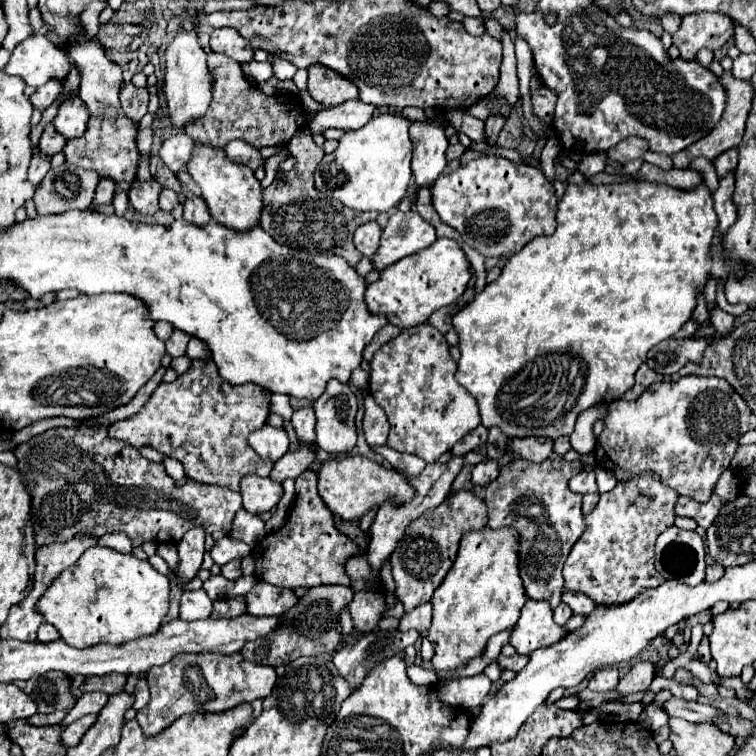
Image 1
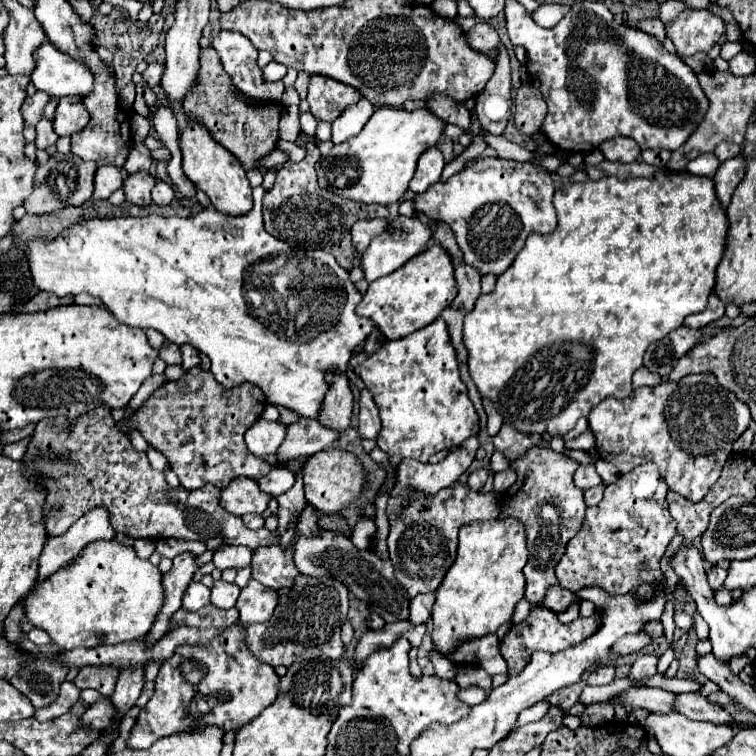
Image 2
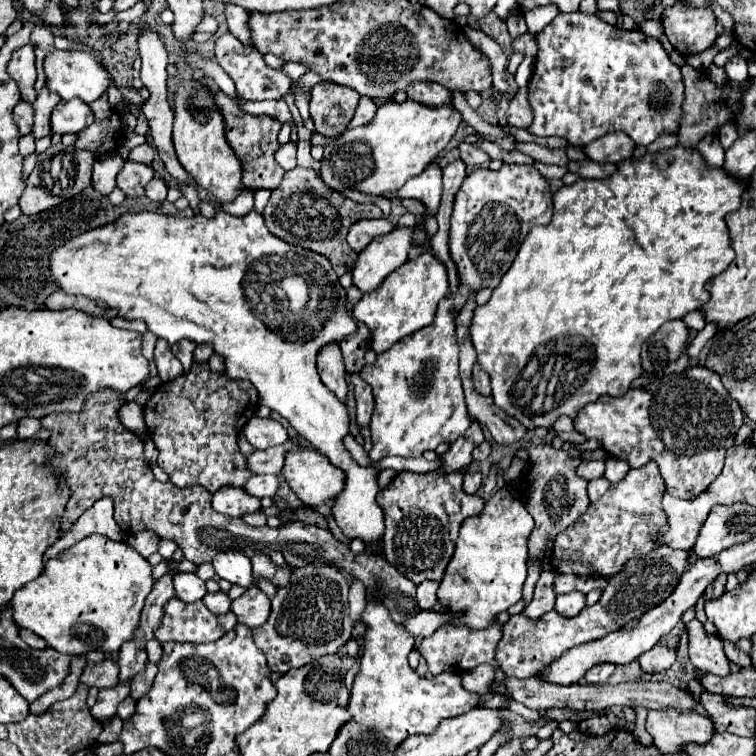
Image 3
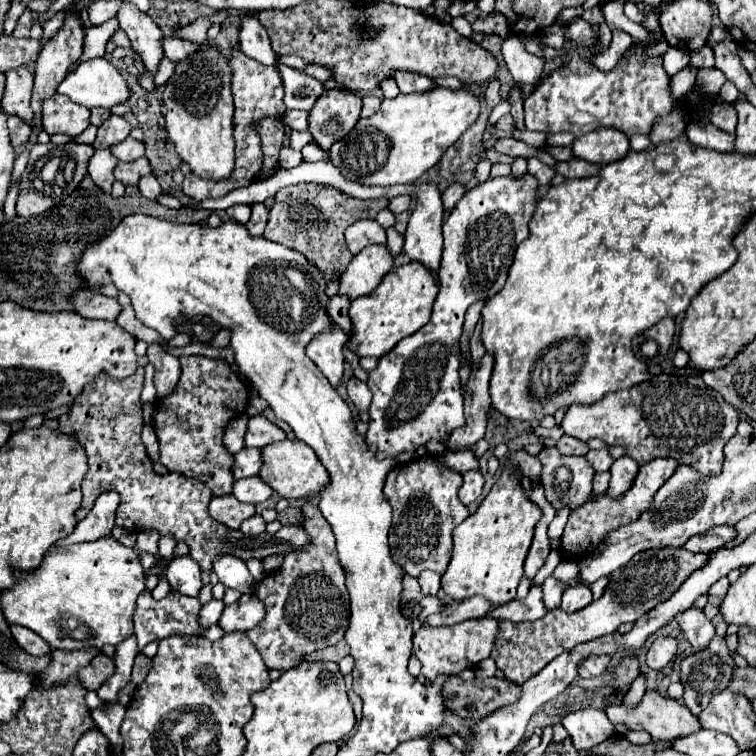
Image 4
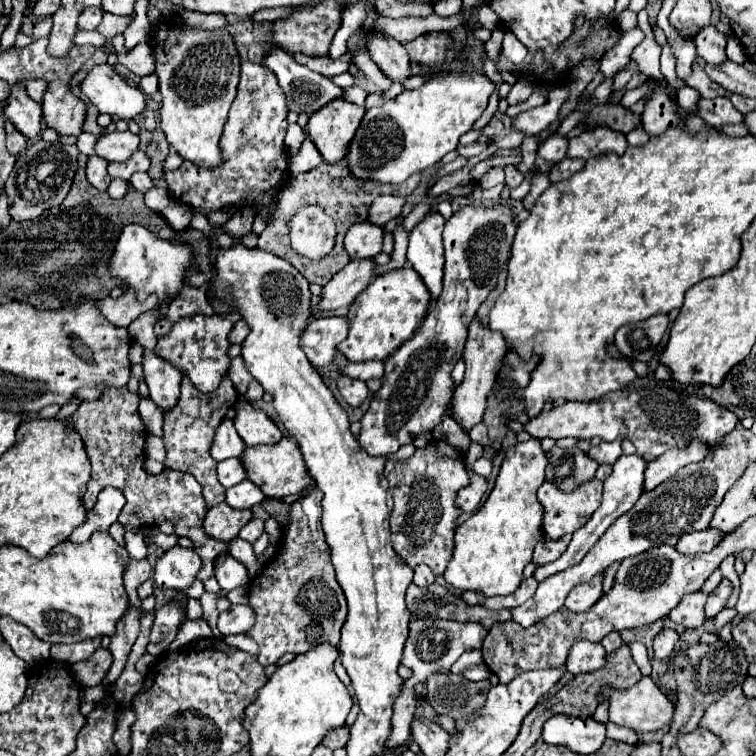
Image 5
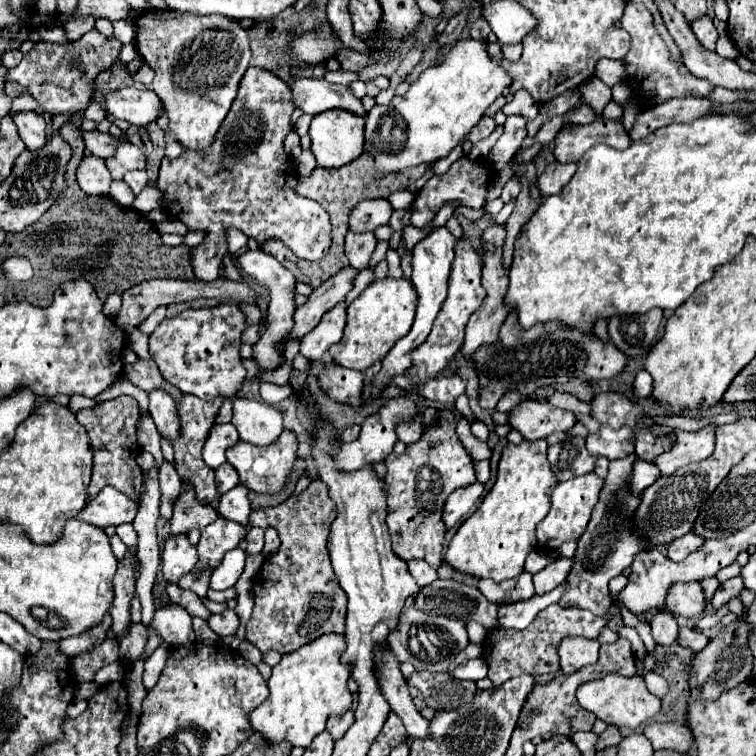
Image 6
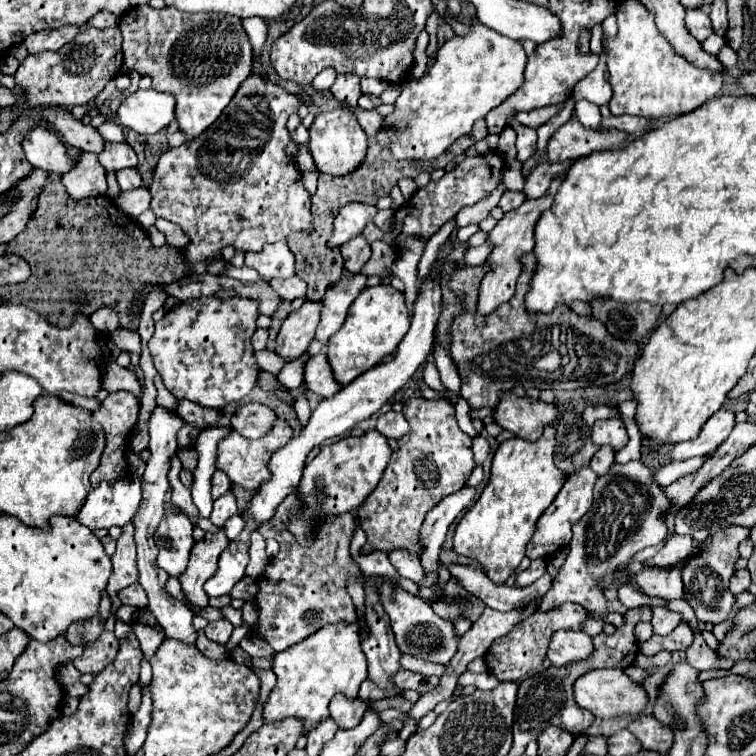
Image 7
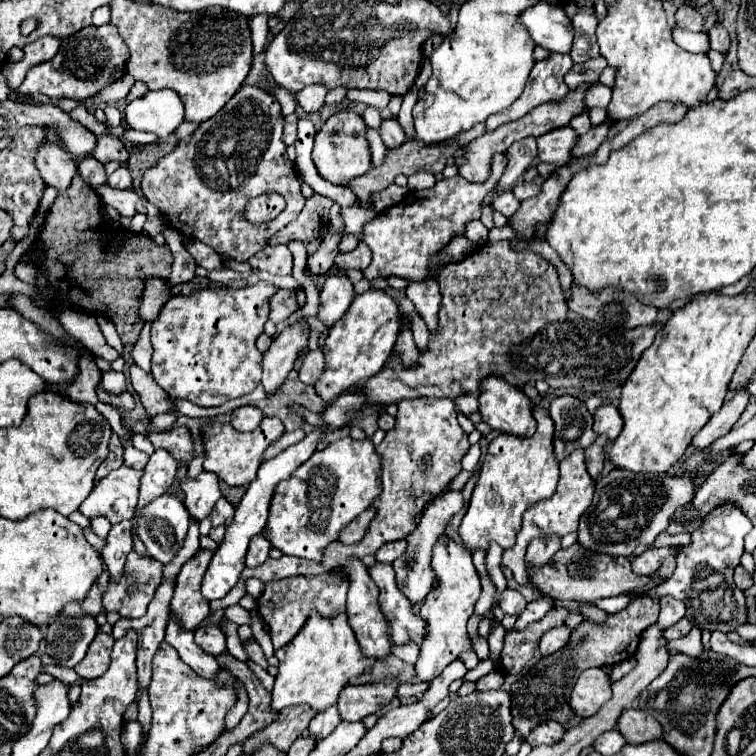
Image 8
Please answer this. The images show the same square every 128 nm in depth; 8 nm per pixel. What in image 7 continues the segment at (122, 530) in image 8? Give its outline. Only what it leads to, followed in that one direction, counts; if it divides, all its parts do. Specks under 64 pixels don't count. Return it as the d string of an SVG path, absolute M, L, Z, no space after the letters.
M134 524L122 528L122 536L118 538L116 552L112 556L114 574L108 582L108 596L112 600L112 614L122 606L118 592L138 582L138 566L136 566L136 542L134 542Z

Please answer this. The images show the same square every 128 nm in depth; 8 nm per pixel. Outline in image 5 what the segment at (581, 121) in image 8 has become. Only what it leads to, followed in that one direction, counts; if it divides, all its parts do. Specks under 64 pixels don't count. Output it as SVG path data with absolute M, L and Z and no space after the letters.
M631 59L628 66L615 76L614 86L612 86L612 90L622 90L622 88L624 88L626 84L628 84L629 80L631 79L631 76L638 72L639 70L635 61Z

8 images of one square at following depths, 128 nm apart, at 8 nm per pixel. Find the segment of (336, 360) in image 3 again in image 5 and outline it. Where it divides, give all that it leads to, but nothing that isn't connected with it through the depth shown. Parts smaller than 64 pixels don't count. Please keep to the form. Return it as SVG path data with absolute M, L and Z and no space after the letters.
M346 316L312 320L300 338L300 348L316 368L328 368L336 358L336 346L346 336L348 336Z

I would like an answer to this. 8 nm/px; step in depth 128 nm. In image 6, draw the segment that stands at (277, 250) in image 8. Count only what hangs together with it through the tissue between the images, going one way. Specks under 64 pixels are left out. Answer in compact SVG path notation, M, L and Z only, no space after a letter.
M248 250L244 254L238 256L238 266L240 270L256 280L262 288L266 288L270 302L268 302L268 310L266 310L266 318L260 322L260 330L258 330L258 342L252 344L252 358L256 362L256 366L264 372L274 372L284 364L284 354L280 350L280 344L288 338L288 334L292 332L292 320L294 320L294 312L296 312L296 278L290 274L290 270L286 270L274 256L262 252L262 250Z

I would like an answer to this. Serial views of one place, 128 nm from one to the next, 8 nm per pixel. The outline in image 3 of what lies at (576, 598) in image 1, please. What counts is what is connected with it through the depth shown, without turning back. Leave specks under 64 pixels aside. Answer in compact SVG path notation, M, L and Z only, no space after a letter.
M544 570L540 574L540 580L536 584L536 590L534 590L534 598L532 602L524 608L524 614L528 618L540 618L542 614L554 610L554 602L556 602L556 592L554 592L554 576Z

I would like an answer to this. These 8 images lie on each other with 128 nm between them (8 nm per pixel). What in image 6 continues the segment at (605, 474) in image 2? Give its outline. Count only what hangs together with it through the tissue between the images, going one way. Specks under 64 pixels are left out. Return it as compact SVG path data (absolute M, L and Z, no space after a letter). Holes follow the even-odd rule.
M636 458L634 464L632 464L630 478L628 478L628 484L632 488L632 494L634 496L640 496L644 492L644 488L648 488L652 482L658 480L658 476L660 476L660 472L656 470L654 462L646 462L646 460ZM574 556L572 558L556 558L544 570L540 570L534 576L536 578L536 594L544 594L544 592L560 586L568 578L574 562L576 562Z

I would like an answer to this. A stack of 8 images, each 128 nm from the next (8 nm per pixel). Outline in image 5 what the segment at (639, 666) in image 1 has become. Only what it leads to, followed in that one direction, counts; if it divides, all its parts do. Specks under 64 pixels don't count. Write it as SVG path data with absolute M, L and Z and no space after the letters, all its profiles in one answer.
M670 628L662 630L662 632L654 638L654 658L656 658L656 660L668 658L668 656L672 654L676 642L678 642L678 634L676 634L674 630L670 630Z

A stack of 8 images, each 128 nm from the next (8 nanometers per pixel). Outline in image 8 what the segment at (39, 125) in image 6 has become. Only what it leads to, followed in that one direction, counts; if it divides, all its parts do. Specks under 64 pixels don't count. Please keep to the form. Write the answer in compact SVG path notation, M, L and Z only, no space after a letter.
M54 140L42 142L40 150L36 152L34 162L36 162L36 168L40 170L44 182L48 186L56 186L60 192L64 192L70 186L72 178L78 172L72 156Z

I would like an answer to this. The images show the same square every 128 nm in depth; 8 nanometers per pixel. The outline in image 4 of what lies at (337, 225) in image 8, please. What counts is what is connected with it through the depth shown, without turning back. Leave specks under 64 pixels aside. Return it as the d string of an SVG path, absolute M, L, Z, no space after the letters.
M396 196L396 198L390 200L388 208L390 208L394 214L406 212L406 210L410 210L410 198L408 198L408 196Z

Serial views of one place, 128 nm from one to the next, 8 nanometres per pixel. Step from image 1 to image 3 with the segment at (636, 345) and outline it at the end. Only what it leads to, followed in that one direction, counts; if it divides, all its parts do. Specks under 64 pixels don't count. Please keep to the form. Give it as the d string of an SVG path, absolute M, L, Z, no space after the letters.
M674 146L666 154L668 166L660 168L654 162L652 154L646 154L640 160L630 158L628 162L618 164L616 174L604 178L604 180L584 180L570 186L562 186L554 194L554 220L548 226L538 226L528 232L524 238L518 256L510 270L500 280L498 288L492 292L490 300L482 306L476 306L474 318L470 324L470 338L478 354L478 364L484 372L488 372L492 382L492 398L494 404L504 410L508 416L516 418L520 424L524 424L528 430L534 430L538 426L552 428L558 416L570 416L572 420L576 414L590 402L596 402L602 394L608 396L622 396L630 390L630 382L644 374L640 366L640 348L642 344L666 322L684 318L692 310L700 310L702 304L708 302L710 294L704 288L704 284L728 268L728 264L734 260L734 250L730 246L728 226L724 222L724 216L728 212L734 212L740 206L740 196L746 188L746 184L736 182L730 178L722 168L708 168L700 156L688 154L688 150L680 150L680 146Z

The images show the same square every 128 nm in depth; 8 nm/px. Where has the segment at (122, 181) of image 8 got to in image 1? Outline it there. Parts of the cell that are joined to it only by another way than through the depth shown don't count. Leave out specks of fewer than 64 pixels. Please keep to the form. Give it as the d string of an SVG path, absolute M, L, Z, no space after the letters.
M164 188L162 192L160 192L160 208L164 210L164 212L172 212L172 208L176 208L180 202L178 202L178 194L174 192L174 190L168 190L168 188Z

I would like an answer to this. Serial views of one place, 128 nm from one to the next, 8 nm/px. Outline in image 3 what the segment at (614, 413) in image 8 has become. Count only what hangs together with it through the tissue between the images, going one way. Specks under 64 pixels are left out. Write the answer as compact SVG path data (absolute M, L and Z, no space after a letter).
M582 460L582 464L578 466L576 474L584 480L596 480L604 474L604 462L602 460Z

